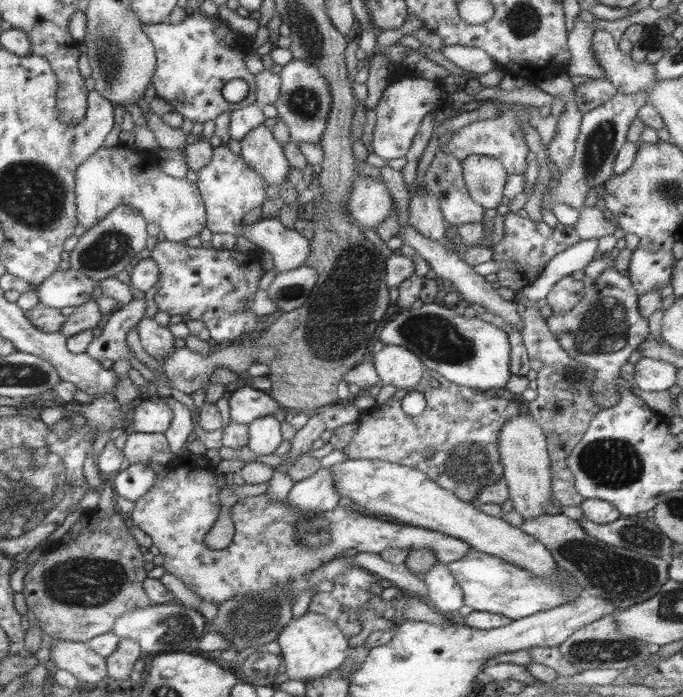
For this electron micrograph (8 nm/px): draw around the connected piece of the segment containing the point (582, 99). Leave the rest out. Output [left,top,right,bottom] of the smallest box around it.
[573,78,615,114]

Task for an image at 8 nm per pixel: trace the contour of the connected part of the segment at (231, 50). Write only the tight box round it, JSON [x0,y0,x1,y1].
[141,8,255,123]

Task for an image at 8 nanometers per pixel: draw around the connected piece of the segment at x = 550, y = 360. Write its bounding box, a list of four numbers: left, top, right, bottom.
[515,299,600,506]

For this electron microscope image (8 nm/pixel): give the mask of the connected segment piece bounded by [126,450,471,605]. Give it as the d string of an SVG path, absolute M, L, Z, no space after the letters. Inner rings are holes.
M197 450L193 451L193 454L189 454L183 458L176 458L172 462L165 464L165 476L160 476L158 474L156 476L155 483L153 486L141 496L141 498L135 500L134 507L132 511L126 515L126 519L128 520L129 524L133 524L139 528L139 530L143 530L151 538L152 545L158 548L158 551L161 555L163 555L163 562L162 567L165 569L166 573L172 574L179 578L179 580L183 581L183 584L195 592L197 596L205 601L209 601L214 605L218 605L223 601L241 594L247 594L248 592L253 591L265 591L269 589L269 587L273 587L273 585L277 583L283 583L285 581L289 581L292 579L300 578L301 574L308 570L313 571L317 568L320 568L329 560L335 558L337 554L341 554L341 552L346 551L349 548L354 548L357 553L379 553L381 550L385 550L387 548L406 548L407 552L413 551L415 549L427 548L431 549L433 553L435 553L435 557L437 557L437 562L441 564L447 564L453 562L453 560L461 559L461 556L465 556L471 547L464 543L462 540L457 540L456 538L451 538L451 536L447 536L445 534L441 534L440 532L435 532L433 530L427 530L427 528L419 528L417 526L411 526L409 524L401 524L399 522L391 522L380 520L380 517L372 516L366 513L361 512L357 508L354 508L352 505L349 506L335 506L335 508L331 508L331 510L325 510L325 512L305 512L305 514L301 514L301 512L295 512L286 501L284 502L269 502L269 498L265 496L265 494L257 494L257 496L247 496L247 498L243 498L243 500L238 500L233 504L231 507L231 520L234 524L234 535L232 536L231 542L229 546L225 547L223 550L211 550L207 548L205 544L203 544L203 536L209 528L211 528L211 524L215 522L215 519L218 517L219 514L219 500L217 498L219 493L219 487L215 483L215 480L211 478L211 472L215 470L213 466L207 462L207 459L203 458L202 456L195 456Z

